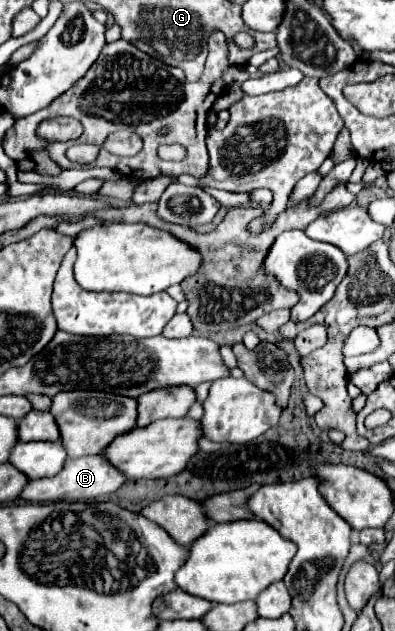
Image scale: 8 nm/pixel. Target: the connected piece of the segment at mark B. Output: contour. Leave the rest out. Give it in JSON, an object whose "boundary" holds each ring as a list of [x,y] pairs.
{"boundary":[[[100,455],[92,457],[68,457],[64,463],[64,469],[48,479],[36,479],[28,481],[28,485],[22,489],[20,499],[32,501],[32,503],[52,503],[52,501],[94,501],[102,495],[114,493],[120,485],[124,485],[126,477],[112,469]]]}

